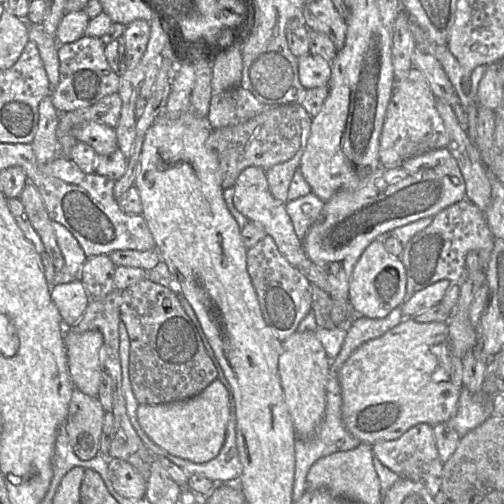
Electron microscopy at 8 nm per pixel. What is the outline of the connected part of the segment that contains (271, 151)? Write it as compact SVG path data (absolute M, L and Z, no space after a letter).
M292 104L268 108L257 116L237 125L214 128L208 138L219 159L222 189L233 187L240 173L250 166L267 171L291 159L301 145L301 123Z

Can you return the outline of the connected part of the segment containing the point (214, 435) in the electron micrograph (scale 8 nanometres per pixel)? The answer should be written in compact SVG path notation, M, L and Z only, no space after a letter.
M218 379L190 398L155 405L139 404L137 408L138 422L152 441L170 454L195 463L205 463L218 455L229 417L228 390Z

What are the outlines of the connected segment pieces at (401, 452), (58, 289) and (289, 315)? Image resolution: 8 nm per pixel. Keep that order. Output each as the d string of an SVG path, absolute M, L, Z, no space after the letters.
M422 422L412 426L399 438L372 445L373 454L400 477L422 484L434 497L441 490L443 464L436 448L433 426Z
M80 280L53 286L51 297L67 328L82 318L91 301L85 285Z
M267 234L255 246L247 249L246 261L263 319L283 342L297 331L300 322L312 310L311 283L298 268L288 262L273 238Z

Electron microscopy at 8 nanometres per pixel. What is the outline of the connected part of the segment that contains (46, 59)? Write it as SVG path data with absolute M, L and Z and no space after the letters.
M30 22L29 39L37 44L51 88L56 88L60 81L59 44L56 37L47 34L41 24Z

